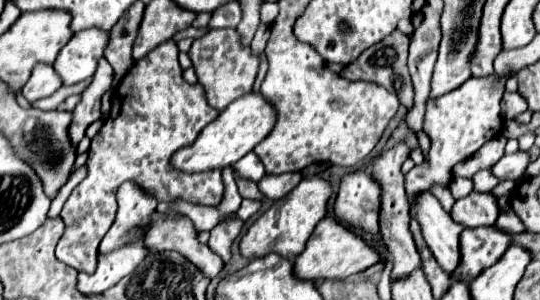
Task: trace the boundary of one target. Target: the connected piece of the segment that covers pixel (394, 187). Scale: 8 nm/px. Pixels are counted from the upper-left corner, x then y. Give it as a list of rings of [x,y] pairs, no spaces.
[[[397,145],[393,149],[389,149],[387,153],[383,153],[375,165],[373,165],[373,179],[379,183],[381,187],[381,215],[379,215],[379,225],[381,225],[381,235],[383,241],[387,245],[387,249],[393,255],[393,273],[391,279],[395,277],[403,277],[409,271],[417,269],[421,265],[417,247],[413,243],[411,231],[409,231],[409,201],[407,201],[407,193],[405,193],[405,185],[403,185],[403,173],[401,173],[401,165],[403,161],[409,157],[409,147],[406,145]]]

